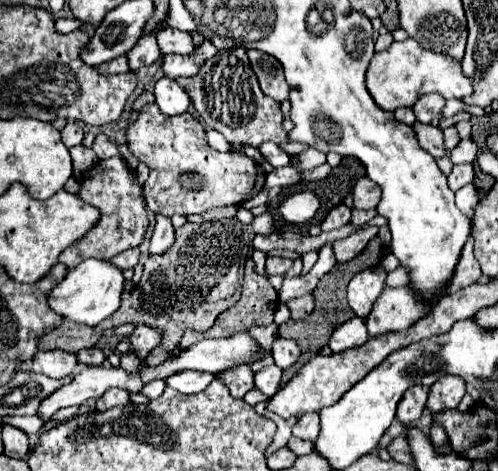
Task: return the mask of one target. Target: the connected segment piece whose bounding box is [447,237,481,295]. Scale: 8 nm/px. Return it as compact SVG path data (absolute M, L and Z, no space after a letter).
M469 237L469 241L463 247L463 255L461 255L461 259L457 263L457 271L453 275L453 283L447 287L447 295L451 295L451 293L475 283L479 277L481 277L481 269L479 269L479 263L477 263L475 255L473 255L473 239Z

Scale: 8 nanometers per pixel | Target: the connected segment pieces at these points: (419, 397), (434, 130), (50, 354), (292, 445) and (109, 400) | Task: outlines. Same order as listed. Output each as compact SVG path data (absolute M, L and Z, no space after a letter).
M425 385L409 387L409 389L405 391L405 395L403 395L403 399L399 401L397 419L399 419L403 425L415 423L415 421L421 417L421 411L425 409L427 395L429 395L429 387L425 387Z
M419 121L413 123L413 131L417 135L419 145L429 151L433 157L441 157L445 155L445 145L443 145L443 133L439 127L435 125L423 125Z
M39 351L33 361L29 371L31 373L43 373L51 379L63 379L65 375L71 375L77 367L77 359L73 353L65 351Z
M291 437L287 445L289 445L289 449L291 449L295 455L307 455L307 453L311 453L311 451L315 449L315 443L313 443L313 441L301 441L301 439L297 439L297 437Z
M107 389L99 399L97 399L97 411L105 411L105 409L111 409L115 405L125 405L129 403L129 393L125 389Z

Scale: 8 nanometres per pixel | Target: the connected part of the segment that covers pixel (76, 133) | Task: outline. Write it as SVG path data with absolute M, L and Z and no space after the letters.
M69 121L67 125L65 125L65 129L61 131L61 137L63 137L63 143L65 143L65 147L75 147L75 145L81 145L81 141L83 141L83 129L81 129L81 125L79 123L75 123L75 121Z

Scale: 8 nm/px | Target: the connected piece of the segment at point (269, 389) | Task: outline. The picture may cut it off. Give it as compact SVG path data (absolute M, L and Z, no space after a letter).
M271 365L271 367L265 367L261 371L255 373L255 387L259 391L263 391L267 397L273 397L277 393L277 389L281 387L281 369Z

